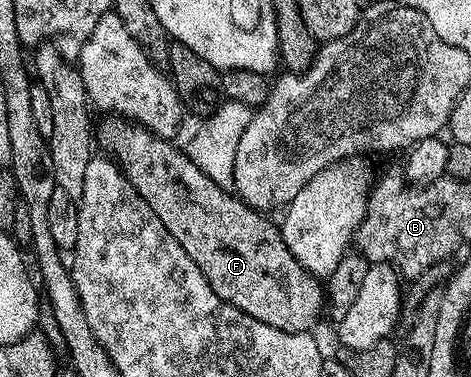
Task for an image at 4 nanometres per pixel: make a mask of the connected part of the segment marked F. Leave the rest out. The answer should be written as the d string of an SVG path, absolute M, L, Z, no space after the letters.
M117 115L103 116L103 121L96 125L96 141L116 158L122 173L132 183L134 190L141 195L156 211L160 223L168 233L192 255L192 263L204 271L204 279L232 307L252 315L252 319L260 319L260 323L268 323L277 329L283 329L289 333L305 333L313 330L318 316L323 315L327 308L327 290L323 282L309 273L288 251L288 247L282 238L282 230L266 218L265 212L253 209L247 205L241 197L235 195L230 189L222 189L196 163L189 152L180 150L174 146L173 140L158 137L145 129L143 125L135 125Z

